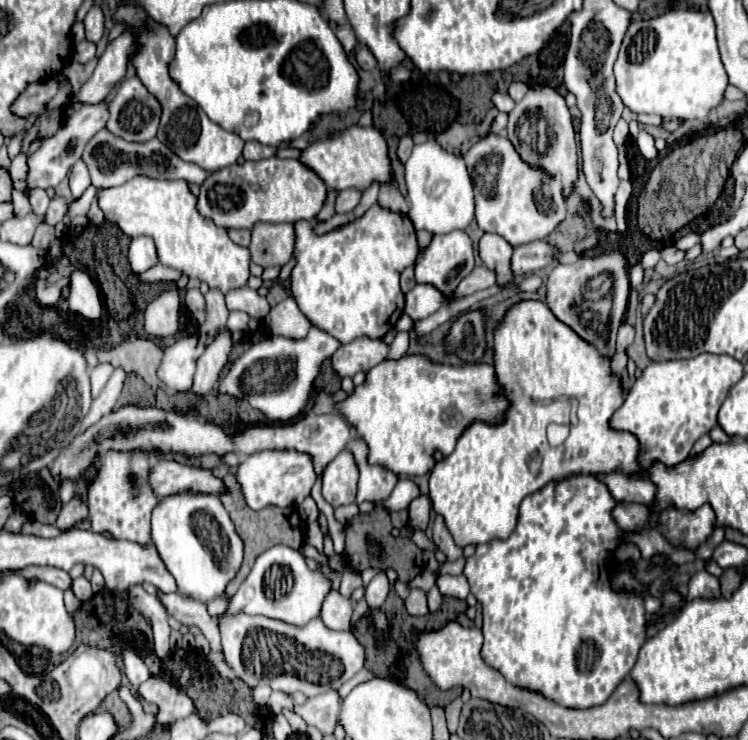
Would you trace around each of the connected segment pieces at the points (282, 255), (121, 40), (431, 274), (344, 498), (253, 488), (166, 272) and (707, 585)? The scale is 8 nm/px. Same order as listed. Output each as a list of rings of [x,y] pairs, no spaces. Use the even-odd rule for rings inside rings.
[[[256,224],[252,228],[252,242],[250,242],[252,262],[260,266],[284,266],[292,258],[294,250],[294,226],[292,224]],[[264,252],[272,254],[270,264],[262,260]]]
[[[124,31],[112,44],[108,44],[106,52],[100,56],[100,62],[88,82],[76,94],[80,104],[100,104],[104,98],[112,94],[116,84],[124,78],[128,58],[136,50],[134,37]]]
[[[454,230],[450,234],[442,236],[432,236],[430,244],[418,252],[414,272],[416,272],[416,282],[422,284],[434,284],[438,290],[442,290],[446,296],[452,296],[456,284],[470,274],[474,268],[474,250],[472,250],[472,240],[466,236],[464,230]]]
[[[342,450],[324,470],[322,476],[322,496],[328,504],[340,506],[356,500],[356,462],[352,452]]]
[[[264,450],[254,456],[248,456],[236,470],[236,480],[242,488],[244,500],[252,510],[262,510],[264,506],[292,506],[302,504],[302,500],[310,494],[310,488],[316,480],[312,462],[308,454],[300,454],[294,450]]]
[[[162,264],[140,274],[140,280],[144,280],[144,282],[178,282],[180,278],[182,278],[180,270],[168,268],[168,266],[162,266]]]
[[[700,570],[692,574],[688,582],[688,600],[696,600],[704,596],[720,596],[720,584],[716,576],[708,574],[706,570]]]

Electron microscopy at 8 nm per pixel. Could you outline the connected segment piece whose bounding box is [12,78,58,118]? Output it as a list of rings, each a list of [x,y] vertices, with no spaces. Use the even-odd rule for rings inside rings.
[[[44,80],[44,82],[34,82],[30,84],[12,104],[12,114],[18,118],[28,118],[30,114],[40,114],[44,104],[54,98],[58,90],[56,80]]]

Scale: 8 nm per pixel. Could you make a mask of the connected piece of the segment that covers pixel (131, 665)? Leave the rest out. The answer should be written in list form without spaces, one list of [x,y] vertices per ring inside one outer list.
[[[124,650],[124,668],[126,668],[126,676],[134,688],[138,688],[142,682],[146,682],[150,678],[148,666],[142,662],[142,658],[134,656],[130,650]]]

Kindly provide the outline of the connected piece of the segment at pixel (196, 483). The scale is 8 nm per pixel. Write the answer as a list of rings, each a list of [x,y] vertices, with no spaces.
[[[158,460],[148,474],[148,482],[158,498],[178,492],[206,492],[220,494],[224,490],[222,480],[214,478],[210,470],[178,464],[176,460]]]

